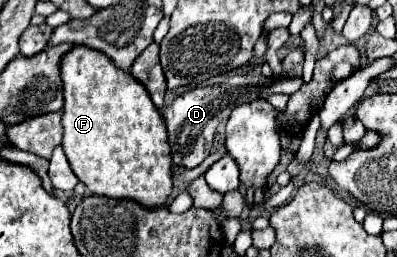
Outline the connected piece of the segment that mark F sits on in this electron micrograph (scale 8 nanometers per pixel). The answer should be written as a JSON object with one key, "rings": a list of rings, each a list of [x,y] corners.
{"rings":[[[75,44],[61,60],[61,80],[63,80],[63,96],[65,96],[65,106],[63,106],[63,150],[65,150],[65,156],[75,172],[75,176],[93,192],[93,194],[99,194],[99,196],[107,196],[107,198],[131,198],[131,200],[137,200],[139,204],[145,204],[145,208],[157,208],[157,206],[163,206],[171,194],[171,150],[169,150],[169,144],[167,144],[167,128],[165,128],[165,122],[161,120],[161,114],[159,110],[155,108],[155,104],[149,100],[149,94],[147,90],[141,86],[139,80],[135,80],[129,72],[117,68],[113,64],[113,60],[109,56],[105,56],[103,52],[99,50],[93,50],[85,44]]]}

